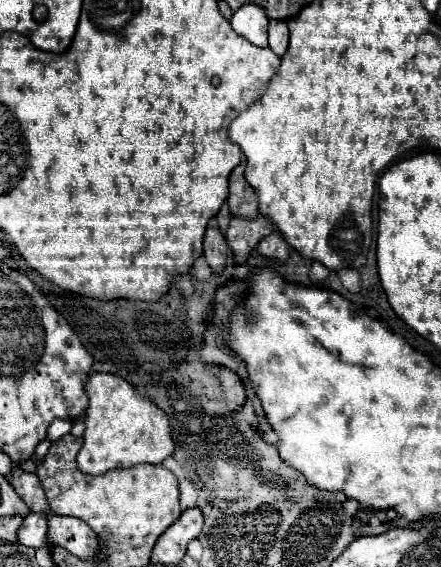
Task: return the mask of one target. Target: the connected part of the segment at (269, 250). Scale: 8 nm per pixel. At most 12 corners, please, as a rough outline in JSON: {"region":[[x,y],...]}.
{"region":[[278,232],[258,244],[258,254],[284,262],[290,246]]}

